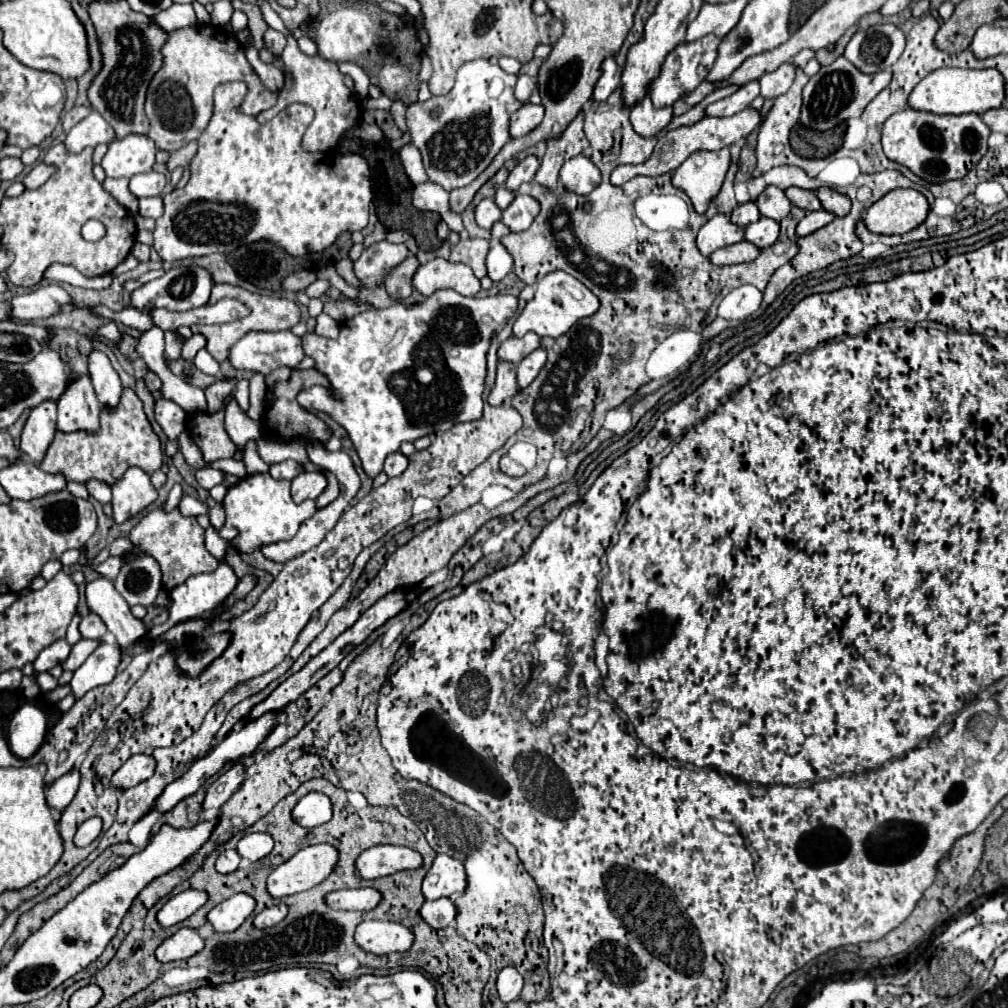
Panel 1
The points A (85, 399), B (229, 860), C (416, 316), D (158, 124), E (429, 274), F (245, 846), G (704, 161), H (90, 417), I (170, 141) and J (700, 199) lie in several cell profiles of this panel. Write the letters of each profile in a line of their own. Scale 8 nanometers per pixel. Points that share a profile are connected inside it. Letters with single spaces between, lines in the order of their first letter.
A H
B
C
D I
E
F
G J

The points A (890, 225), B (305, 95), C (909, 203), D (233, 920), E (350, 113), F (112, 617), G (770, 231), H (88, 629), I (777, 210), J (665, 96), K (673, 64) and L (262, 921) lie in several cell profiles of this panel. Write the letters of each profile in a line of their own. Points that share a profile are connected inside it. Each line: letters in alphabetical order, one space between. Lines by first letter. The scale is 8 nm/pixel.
A C
B E
D
F
G
H
I
J K
L

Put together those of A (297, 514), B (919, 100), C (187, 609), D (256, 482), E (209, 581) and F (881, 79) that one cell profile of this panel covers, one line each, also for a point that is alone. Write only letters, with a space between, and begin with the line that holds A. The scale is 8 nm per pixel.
A D
B
C E
F

